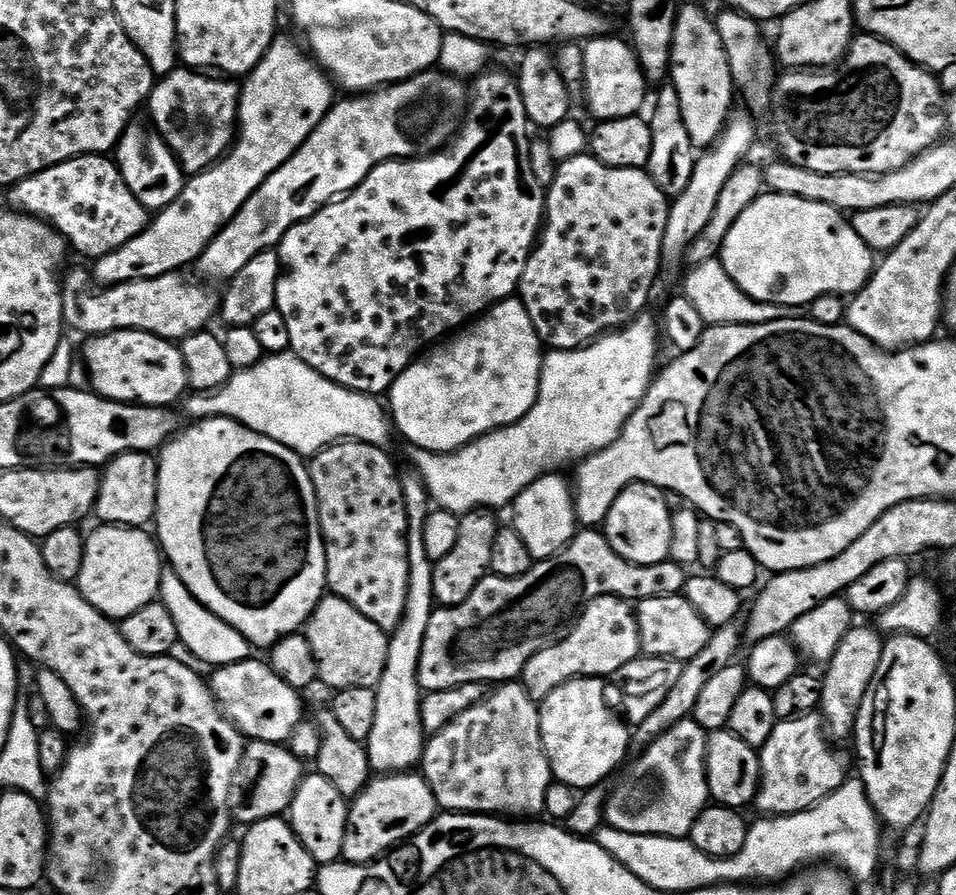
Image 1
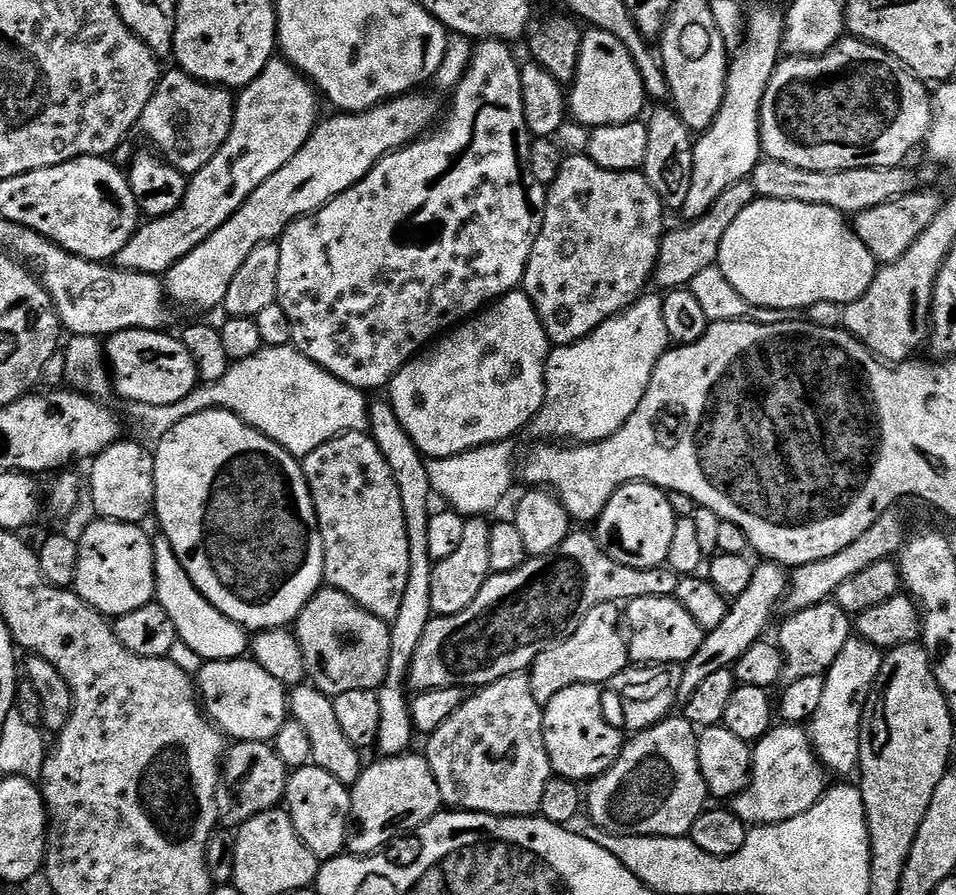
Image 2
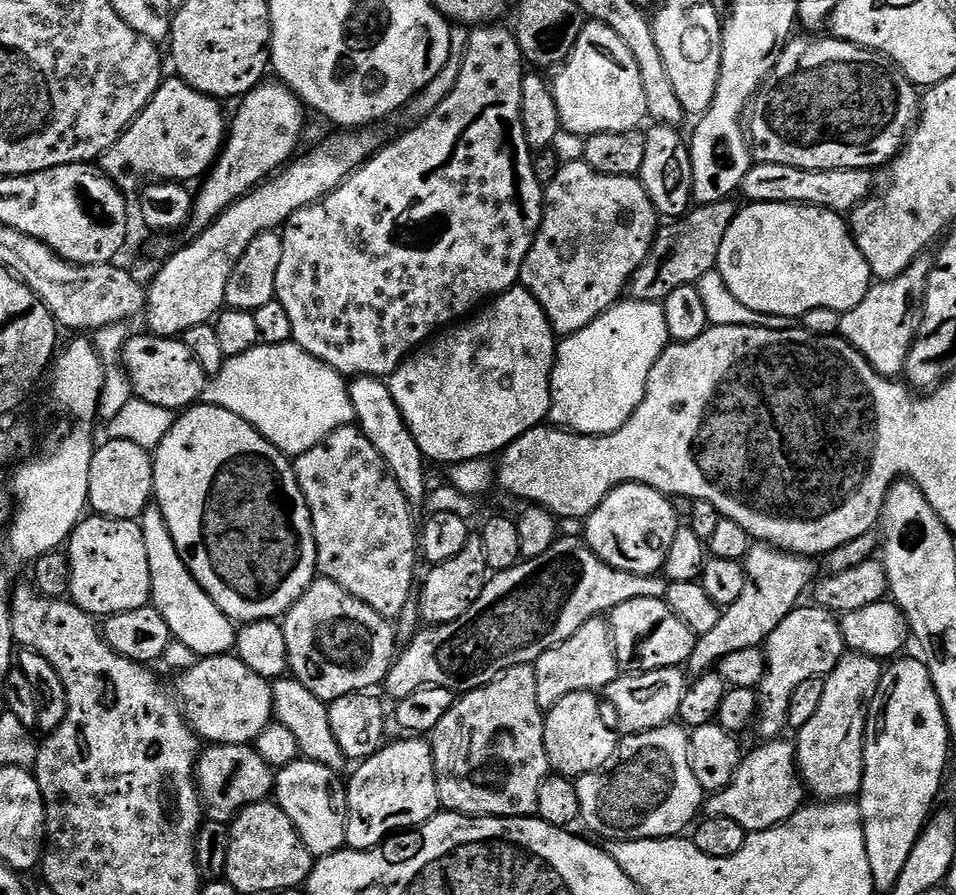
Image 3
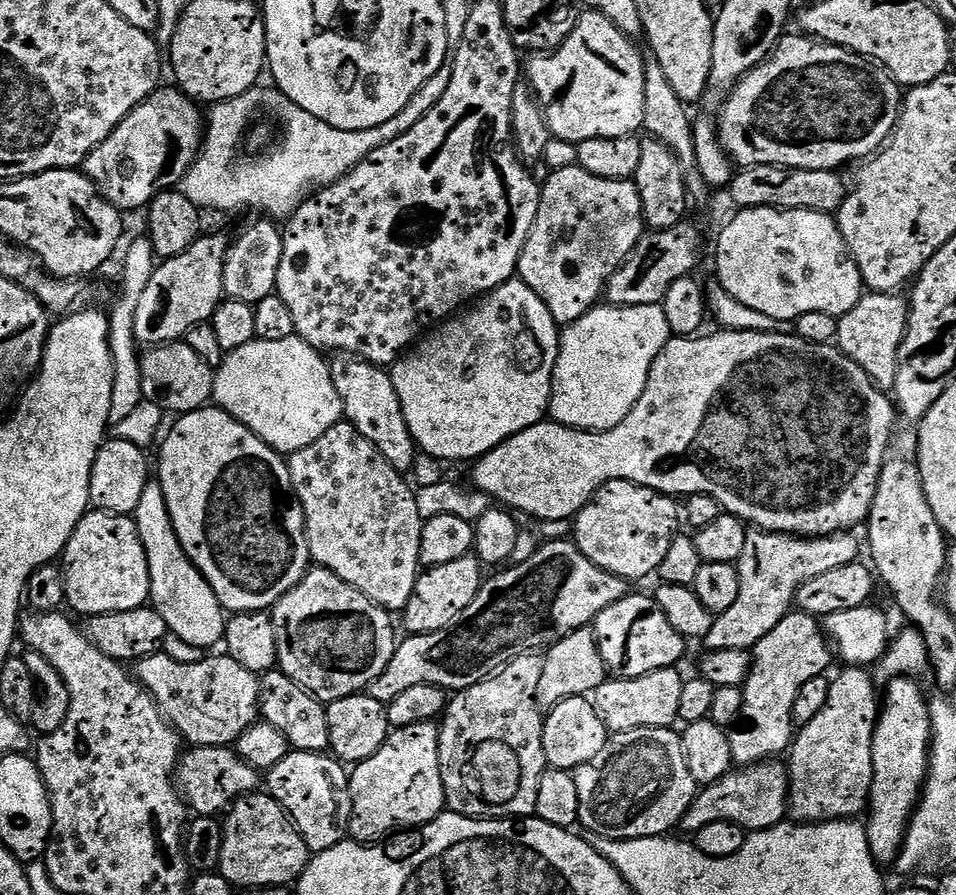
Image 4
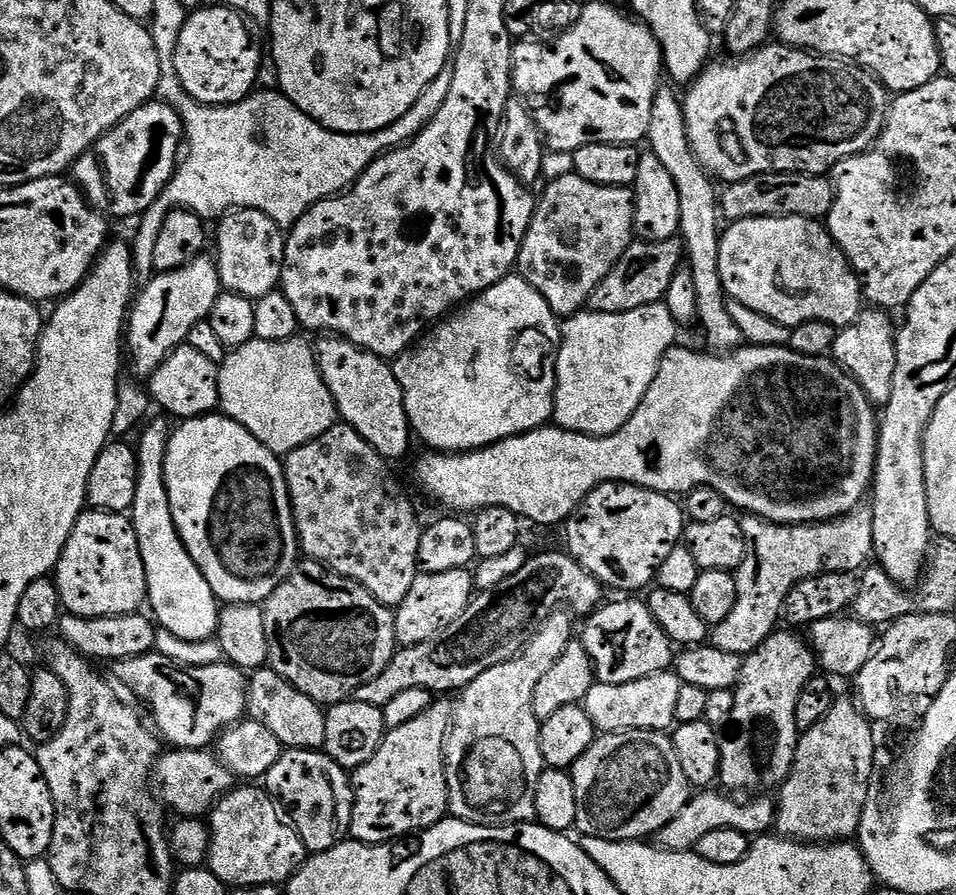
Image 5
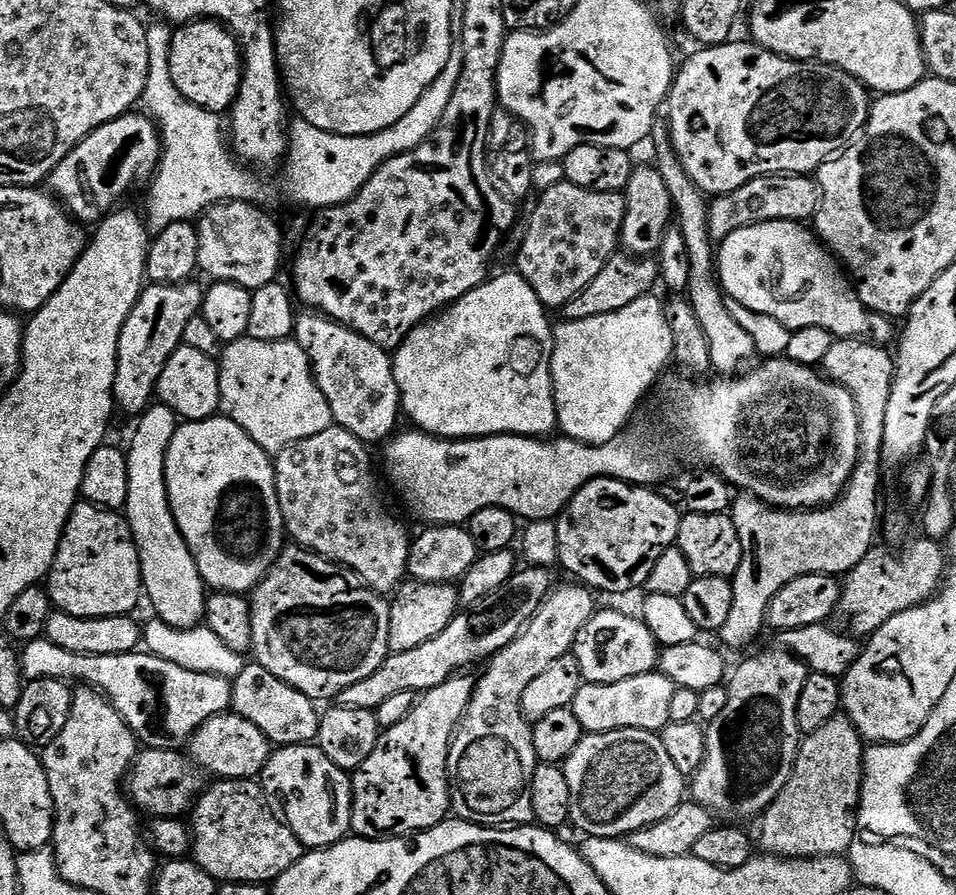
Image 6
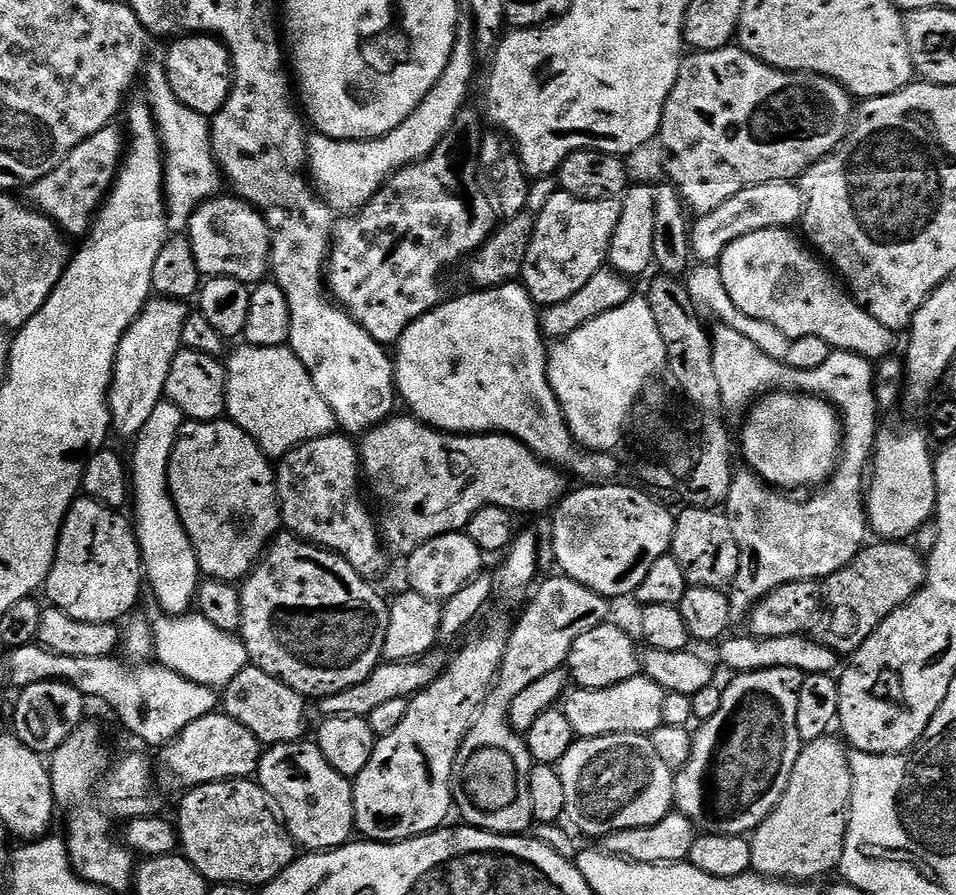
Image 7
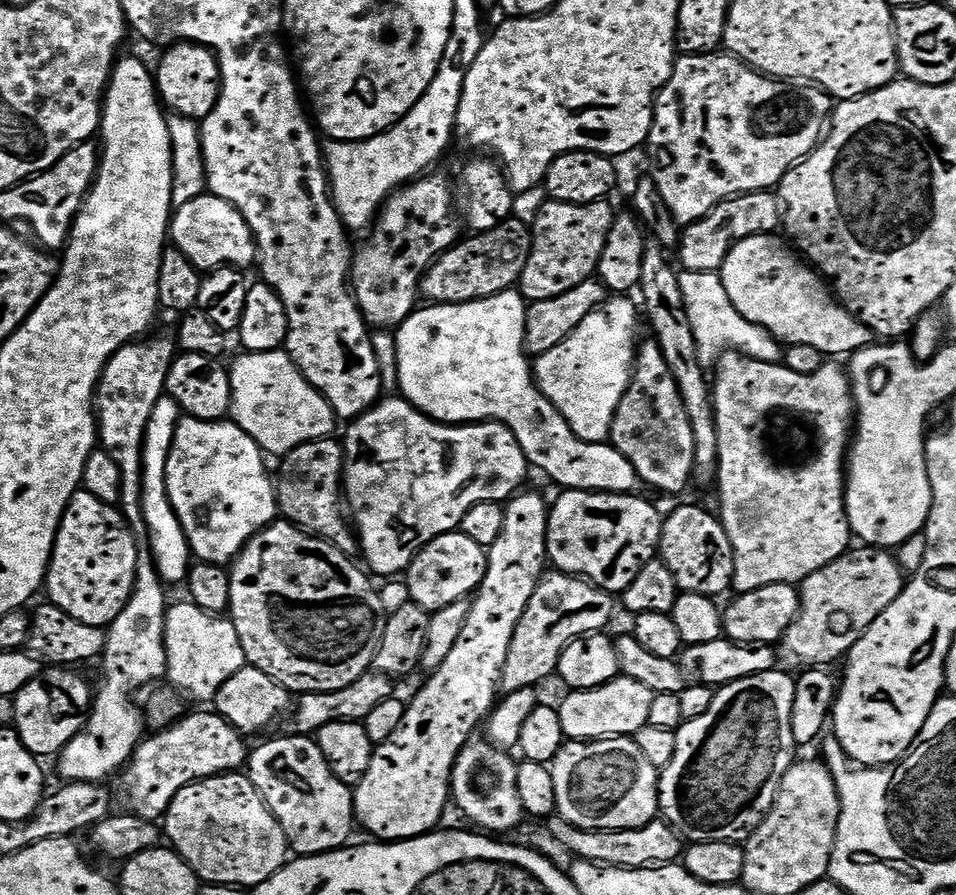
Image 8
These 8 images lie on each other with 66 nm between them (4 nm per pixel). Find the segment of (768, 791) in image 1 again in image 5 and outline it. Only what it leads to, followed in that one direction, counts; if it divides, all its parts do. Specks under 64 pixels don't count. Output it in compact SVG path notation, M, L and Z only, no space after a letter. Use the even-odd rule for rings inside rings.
M700 790L689 798L686 806L682 806L682 810L678 810L678 814L674 814L670 822L666 822L663 830L656 833L655 843L671 852L690 852L702 839L702 834L710 834L710 830L738 830L745 832L750 838L755 838L773 827L776 820L776 805L771 799L767 800L767 795L760 794L755 798L748 798L752 800L743 804L740 801L743 799L733 798L723 791L720 791L721 793L712 791L714 790Z

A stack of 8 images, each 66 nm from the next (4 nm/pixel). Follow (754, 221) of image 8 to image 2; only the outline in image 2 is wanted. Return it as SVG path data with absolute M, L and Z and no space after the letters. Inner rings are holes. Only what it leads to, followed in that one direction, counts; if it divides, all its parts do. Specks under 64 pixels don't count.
M764 158L752 171L750 179L759 199L830 206L843 212L845 217L855 218L861 212L874 210L874 206L882 206L886 202L898 199L899 196L909 196L911 192L917 191L921 187L920 176L914 169L908 167L819 172L798 170L798 166L786 166L786 162Z

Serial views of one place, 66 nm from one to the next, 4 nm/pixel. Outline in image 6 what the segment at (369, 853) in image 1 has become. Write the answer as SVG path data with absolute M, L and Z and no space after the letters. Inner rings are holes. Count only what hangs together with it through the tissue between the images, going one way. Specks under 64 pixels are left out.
M468 674L450 677L442 686L434 686L417 699L416 705L398 722L398 726L381 731L380 740L374 746L374 754L362 762L351 773L352 782L352 832L365 840L386 840L393 836L411 836L425 832L436 824L441 824L449 815L448 799L448 748L456 733L464 711L476 688L476 680Z

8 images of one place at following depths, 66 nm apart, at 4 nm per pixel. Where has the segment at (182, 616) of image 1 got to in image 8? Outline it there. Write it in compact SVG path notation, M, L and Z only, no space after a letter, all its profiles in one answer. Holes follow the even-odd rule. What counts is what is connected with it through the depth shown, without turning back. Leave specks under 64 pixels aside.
M163 397L154 406L150 414L150 422L146 426L144 435L144 477L142 478L142 514L144 515L144 527L146 537L148 536L147 547L156 561L156 569L160 579L165 585L183 585L188 578L188 570L193 563L192 550L188 546L188 539L182 530L182 522L178 522L178 514L174 514L172 503L168 497L166 486L166 462L170 450L174 446L174 434L176 427L180 424L182 413L178 402L171 397Z

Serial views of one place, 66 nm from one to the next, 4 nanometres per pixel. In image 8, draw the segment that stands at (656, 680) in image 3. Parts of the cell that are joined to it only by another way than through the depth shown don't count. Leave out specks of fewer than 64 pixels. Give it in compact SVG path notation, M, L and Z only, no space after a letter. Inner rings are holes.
M621 674L616 679L606 682L597 688L591 688L585 692L572 690L567 694L569 696L561 704L558 704L558 711L560 721L562 722L562 730L569 741L611 740L614 736L632 738L635 737L638 730L642 730L649 724L650 702L654 693L646 686L642 686L642 682L634 682L634 678L630 678L629 676Z

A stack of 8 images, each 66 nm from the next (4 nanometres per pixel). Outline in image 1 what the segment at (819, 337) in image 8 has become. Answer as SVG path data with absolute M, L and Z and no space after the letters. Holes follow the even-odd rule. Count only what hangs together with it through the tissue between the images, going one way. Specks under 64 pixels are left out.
M768 192L758 197L744 211L742 218L738 218L738 222L734 222L734 226L730 226L730 234L726 234L726 242L720 248L718 259L723 262L726 274L730 274L730 278L734 278L734 282L750 298L754 298L763 304L781 304L787 308L799 309L810 306L820 296L839 296L841 298L855 296L856 293L863 290L864 283L871 278L874 271L874 253L872 249L866 246L866 242L862 242L862 238L858 238L858 234L852 229L851 223L846 219L845 213L838 211L836 208L826 206L822 202L810 202L806 198L794 198L777 192Z

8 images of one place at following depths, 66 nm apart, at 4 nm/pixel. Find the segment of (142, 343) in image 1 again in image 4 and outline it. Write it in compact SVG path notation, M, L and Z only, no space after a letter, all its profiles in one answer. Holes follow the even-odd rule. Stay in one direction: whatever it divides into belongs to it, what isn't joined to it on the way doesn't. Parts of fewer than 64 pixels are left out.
M161 344L149 347L145 352L139 357L145 401L156 403L165 413L183 414L205 407L212 400L214 369L202 362L202 358L198 358L198 354L194 354L188 344Z

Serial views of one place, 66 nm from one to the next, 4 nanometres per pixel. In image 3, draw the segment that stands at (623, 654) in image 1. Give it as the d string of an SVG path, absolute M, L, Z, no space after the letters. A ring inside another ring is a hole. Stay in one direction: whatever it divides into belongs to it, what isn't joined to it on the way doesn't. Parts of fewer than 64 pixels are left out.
M597 618L586 622L578 634L566 638L558 646L546 650L536 659L536 685L538 686L538 706L545 710L553 708L566 694L571 692L594 692L607 690L610 682L621 675L620 663L616 660L612 645L612 630L609 621Z

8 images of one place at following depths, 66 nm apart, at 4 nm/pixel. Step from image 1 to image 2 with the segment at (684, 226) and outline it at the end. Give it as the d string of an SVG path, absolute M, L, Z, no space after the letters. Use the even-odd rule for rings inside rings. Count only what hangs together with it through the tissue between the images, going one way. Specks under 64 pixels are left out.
M764 4L747 13L746 31L739 48L735 49L728 66L726 90L722 106L714 122L699 133L692 153L694 166L690 178L690 190L682 209L683 219L691 222L702 218L718 198L739 180L751 177L752 171L762 159L760 147L760 103L766 94L766 86L782 59L784 46L784 12Z

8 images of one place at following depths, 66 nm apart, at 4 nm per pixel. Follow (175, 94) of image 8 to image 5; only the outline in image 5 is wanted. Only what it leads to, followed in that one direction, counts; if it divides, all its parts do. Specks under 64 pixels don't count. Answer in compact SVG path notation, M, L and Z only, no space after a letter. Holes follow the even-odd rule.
M197 8L189 15L182 34L178 34L178 46L172 59L180 85L188 96L193 96L199 104L237 104L252 95L260 72L260 52L252 45L248 27L249 21L233 8Z

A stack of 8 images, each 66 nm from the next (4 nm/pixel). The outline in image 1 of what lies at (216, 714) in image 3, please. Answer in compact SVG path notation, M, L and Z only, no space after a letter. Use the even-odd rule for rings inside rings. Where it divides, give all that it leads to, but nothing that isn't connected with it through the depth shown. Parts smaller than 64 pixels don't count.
M249 658L237 664L217 667L210 676L212 695L220 705L221 712L249 741L284 744L290 740L300 721L305 719L304 704L300 701L301 693L282 678L278 678L271 663L264 661L263 664L256 659Z

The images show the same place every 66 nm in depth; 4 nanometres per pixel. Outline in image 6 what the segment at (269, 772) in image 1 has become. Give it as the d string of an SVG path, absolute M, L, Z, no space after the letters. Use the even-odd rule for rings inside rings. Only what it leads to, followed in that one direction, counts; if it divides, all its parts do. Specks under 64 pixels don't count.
M145 747L137 751L132 771L126 777L126 795L141 813L149 812L149 817L184 818L200 799L200 793L206 787L204 779L205 773L183 751Z

